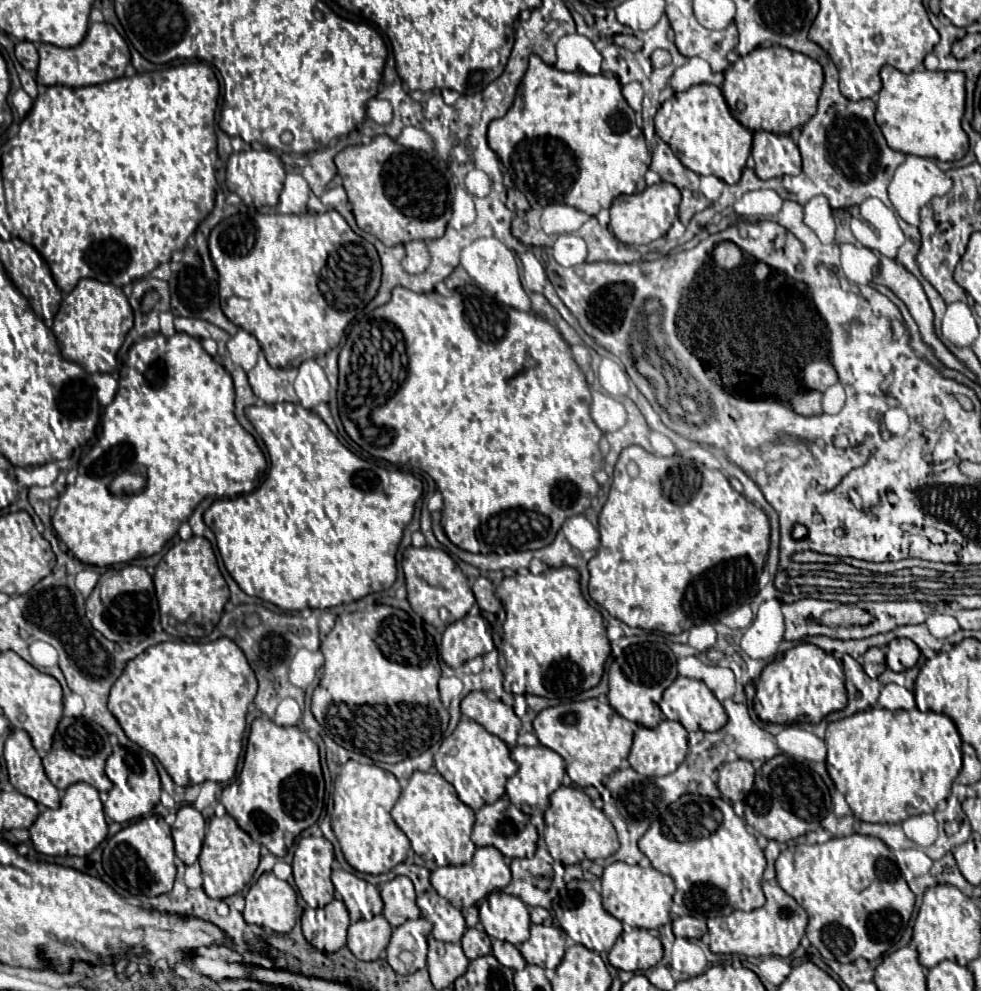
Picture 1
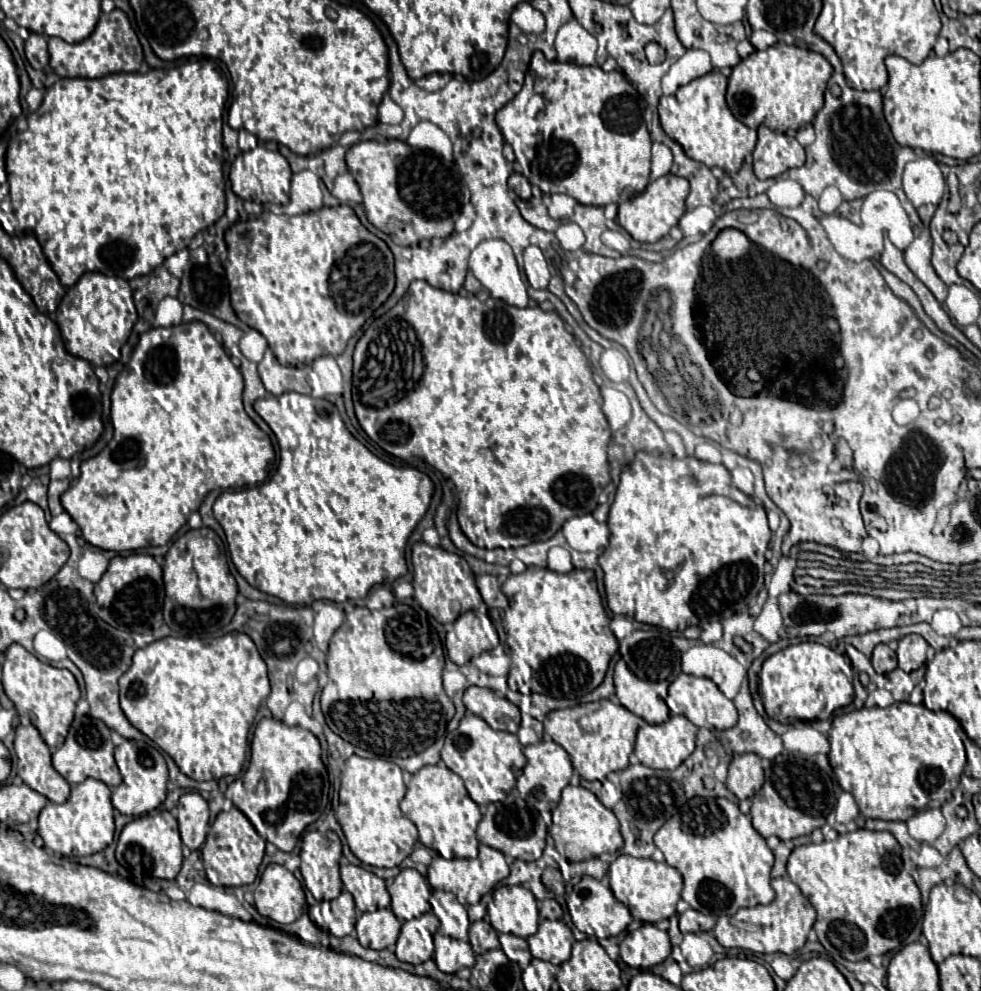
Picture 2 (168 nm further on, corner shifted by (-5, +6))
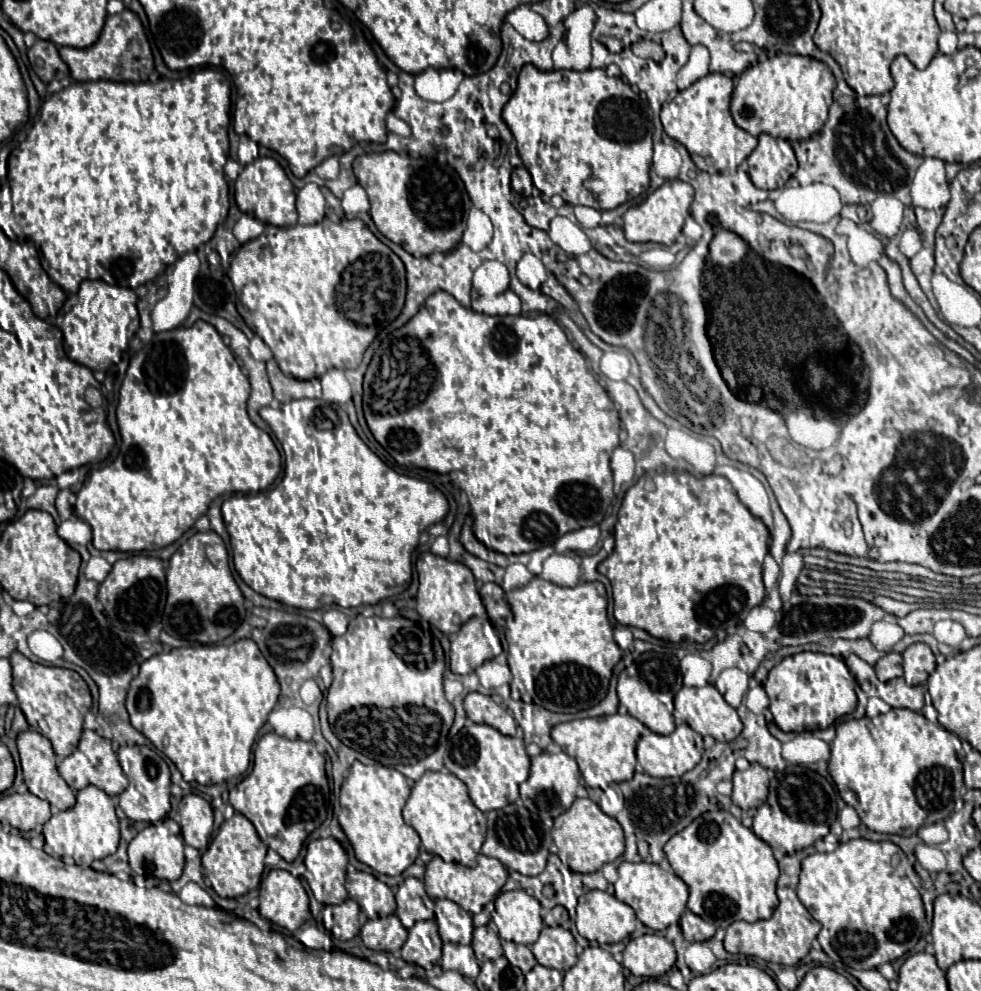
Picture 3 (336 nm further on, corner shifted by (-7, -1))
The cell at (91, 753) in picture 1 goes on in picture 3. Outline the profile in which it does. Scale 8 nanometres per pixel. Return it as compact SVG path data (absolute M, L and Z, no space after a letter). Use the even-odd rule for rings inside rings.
M84 730L82 732L78 748L70 756L66 756L64 760L58 762L58 772L74 792L82 790L88 784L94 784L100 790L104 790L108 796L118 796L128 786L128 778L124 776L124 772L118 764L118 758L116 758L116 754L110 746L110 740L104 740L94 730Z

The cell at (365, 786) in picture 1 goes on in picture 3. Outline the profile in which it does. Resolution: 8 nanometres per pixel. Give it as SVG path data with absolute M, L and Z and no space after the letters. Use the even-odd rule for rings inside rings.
M354 762L340 790L342 812L338 822L346 832L356 858L372 870L388 876L402 874L420 852L418 832L402 820L402 808L410 796L408 778L386 766L366 766Z

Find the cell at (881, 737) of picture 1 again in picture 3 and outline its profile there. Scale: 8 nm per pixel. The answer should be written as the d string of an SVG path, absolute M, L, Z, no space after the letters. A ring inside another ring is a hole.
M892 708L876 718L864 716L846 720L836 728L836 738L830 746L832 756L828 760L828 772L842 800L852 806L860 820L874 832L912 836L922 826L944 822L950 816L950 804L954 810L954 800L964 792L963 766L958 755L962 749L961 740L908 708Z

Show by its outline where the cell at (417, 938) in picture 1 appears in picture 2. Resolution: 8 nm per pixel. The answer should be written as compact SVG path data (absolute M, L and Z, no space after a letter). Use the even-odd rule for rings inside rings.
M425 913L418 919L406 921L396 943L396 957L412 965L431 959L434 953L432 928L438 927L439 920L433 913Z

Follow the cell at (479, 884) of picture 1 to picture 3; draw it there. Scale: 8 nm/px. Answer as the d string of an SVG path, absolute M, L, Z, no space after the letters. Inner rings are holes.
M478 854L478 866L476 868L466 868L462 864L448 864L442 858L434 856L428 864L426 864L426 874L424 874L424 884L426 884L426 892L432 900L438 898L446 898L456 902L460 908L464 908L470 914L478 914L490 900L494 900L500 892L500 888L504 886L508 878L508 870L496 860L496 858L488 858L484 854Z

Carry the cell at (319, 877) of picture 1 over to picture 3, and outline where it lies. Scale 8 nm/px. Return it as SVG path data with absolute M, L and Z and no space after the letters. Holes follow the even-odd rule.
M336 838L312 840L306 846L306 882L320 904L342 904L348 896L344 888L348 858Z

